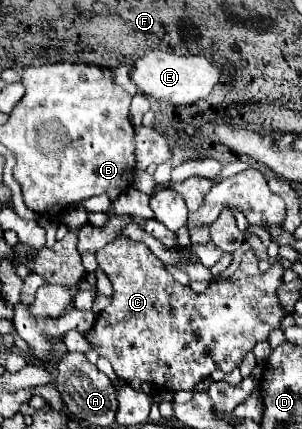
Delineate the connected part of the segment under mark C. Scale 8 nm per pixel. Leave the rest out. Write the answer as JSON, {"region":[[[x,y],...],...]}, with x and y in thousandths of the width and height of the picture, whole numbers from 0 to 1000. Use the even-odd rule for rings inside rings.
{"region":[[[391,550],[351,573],[351,583],[325,583],[318,611],[325,625],[364,648],[377,690],[364,713],[325,732],[318,755],[278,774],[278,783],[325,830],[358,834],[377,867],[397,881],[430,886],[437,900],[483,886],[550,909],[636,909],[656,886],[689,881],[715,858],[735,858],[735,867],[788,858],[795,839],[854,797],[887,793],[887,779],[921,765],[940,741],[940,723],[914,695],[914,671],[934,662],[940,625],[907,611],[887,634],[861,634],[854,601],[834,578],[808,587],[788,629],[762,648],[695,657],[675,685],[649,685],[623,667],[589,662],[483,569],[444,564],[417,550]]]}

